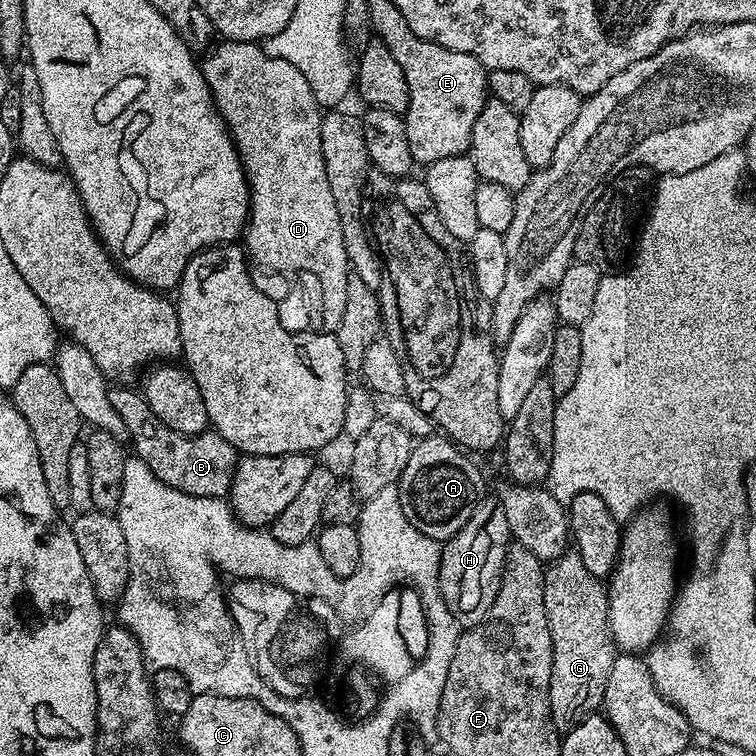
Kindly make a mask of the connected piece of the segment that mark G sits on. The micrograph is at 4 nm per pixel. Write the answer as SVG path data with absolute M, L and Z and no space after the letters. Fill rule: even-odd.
M569 550L547 565L544 574L546 614L550 622L552 643L552 669L550 670L550 714L557 732L574 730L587 716L593 715L603 705L606 694L606 678L610 678L610 666L614 666L618 649L612 642L608 625L608 593L605 585L582 562L574 550Z

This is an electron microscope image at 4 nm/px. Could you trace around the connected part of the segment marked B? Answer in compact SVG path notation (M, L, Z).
M112 386L108 389L110 406L118 410L118 418L126 422L130 448L135 455L150 466L150 470L162 482L195 496L224 498L231 493L232 479L236 472L238 453L226 438L214 431L200 432L196 436L183 436L163 424L150 410L148 401L139 391L128 386Z

